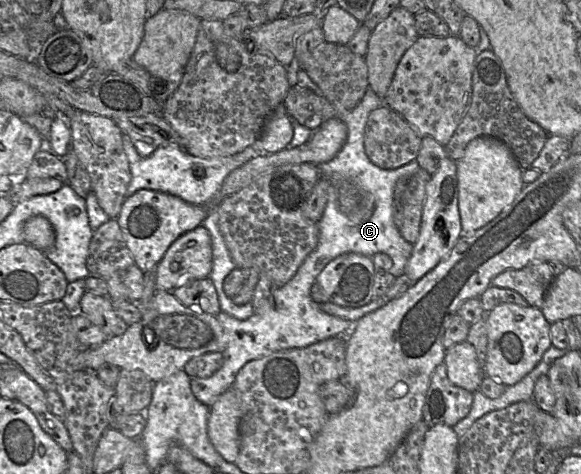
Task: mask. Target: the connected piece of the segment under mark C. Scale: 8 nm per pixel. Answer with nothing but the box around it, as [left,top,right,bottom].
[191,63,419,406]

